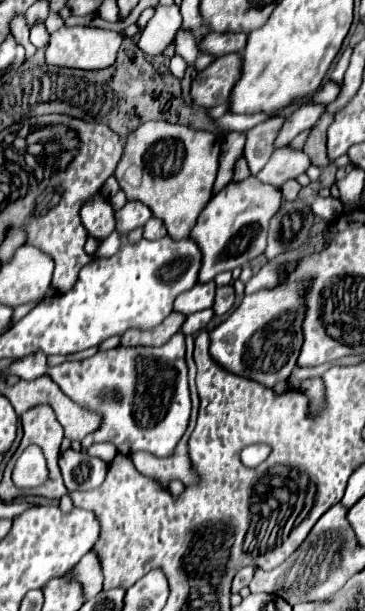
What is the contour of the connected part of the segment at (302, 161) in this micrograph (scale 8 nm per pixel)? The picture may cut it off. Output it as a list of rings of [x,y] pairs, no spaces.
[[[284,145],[282,149],[276,149],[272,153],[270,161],[256,177],[262,183],[282,187],[288,179],[294,179],[300,173],[306,173],[308,167],[310,167],[310,159],[302,149],[290,149],[290,145]]]

